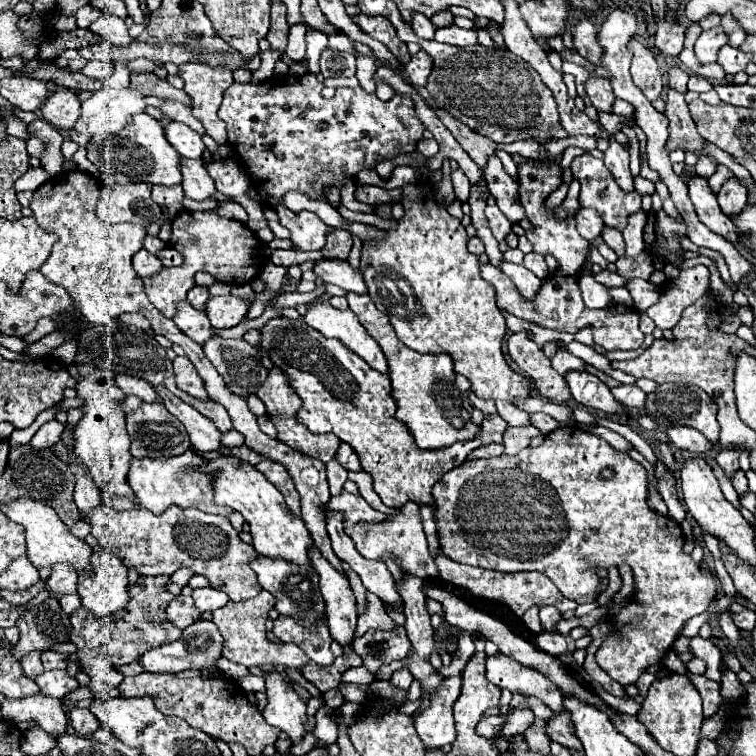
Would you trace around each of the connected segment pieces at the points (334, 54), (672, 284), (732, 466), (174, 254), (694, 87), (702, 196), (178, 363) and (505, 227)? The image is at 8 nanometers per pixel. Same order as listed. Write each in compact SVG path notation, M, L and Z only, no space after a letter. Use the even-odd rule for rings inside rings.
M325 49L321 55L321 75L323 77L353 77L355 57L351 53Z
M705 265L681 269L677 279L667 279L661 285L661 297L647 309L647 315L659 329L673 329L681 319L683 309L695 303L707 291L707 287L709 269Z
M721 449L719 453L717 453L717 457L715 457L715 461L719 463L719 467L723 469L723 473L731 479L731 475L733 475L733 471L739 471L739 461L737 461L737 457L739 457L739 449Z
M165 247L159 255L157 255L159 259L161 259L161 263L165 265L165 267L173 267L173 265L179 265L179 251L175 251L173 247Z
M691 75L691 79L689 79L689 89L691 89L691 91L697 91L697 93L701 93L701 91L711 91L711 89L713 89L713 83L709 83L709 81L703 79L703 77Z
M693 177L689 181L689 197L695 205L695 213L699 215L699 219L715 233L723 235L727 241L731 241L733 245L741 243L741 235L737 233L735 223L731 221L731 217L723 215L715 193L711 193L709 185L705 179L701 177Z
M175 357L173 367L175 367L175 377L177 377L177 387L181 391L185 391L197 399L207 399L205 383L201 381L197 369L193 367L193 363L187 357Z
M493 207L485 209L485 215L489 219L489 227L491 227L491 231L493 231L493 235L495 235L497 241L505 239L507 233L511 233L511 221L497 207L495 209Z

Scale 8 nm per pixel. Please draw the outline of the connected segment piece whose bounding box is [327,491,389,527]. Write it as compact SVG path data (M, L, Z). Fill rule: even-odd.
M343 491L341 495L333 497L329 503L329 509L333 511L343 511L345 513L345 525L357 525L357 523L383 523L385 519L389 519L389 515L375 511L363 497L359 495L351 495L347 491Z

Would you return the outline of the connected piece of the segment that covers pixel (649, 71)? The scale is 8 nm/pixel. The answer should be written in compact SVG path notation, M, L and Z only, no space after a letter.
M631 39L629 41L629 51L633 53L633 61L631 61L631 77L633 77L633 83L653 103L655 99L659 99L661 89L663 89L659 65L657 65L653 53L645 45L641 45L637 39Z

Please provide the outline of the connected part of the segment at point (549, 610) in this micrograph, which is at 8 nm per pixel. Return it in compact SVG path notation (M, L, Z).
M543 607L539 609L541 625L545 631L557 631L557 623L561 621L561 613L555 607Z

